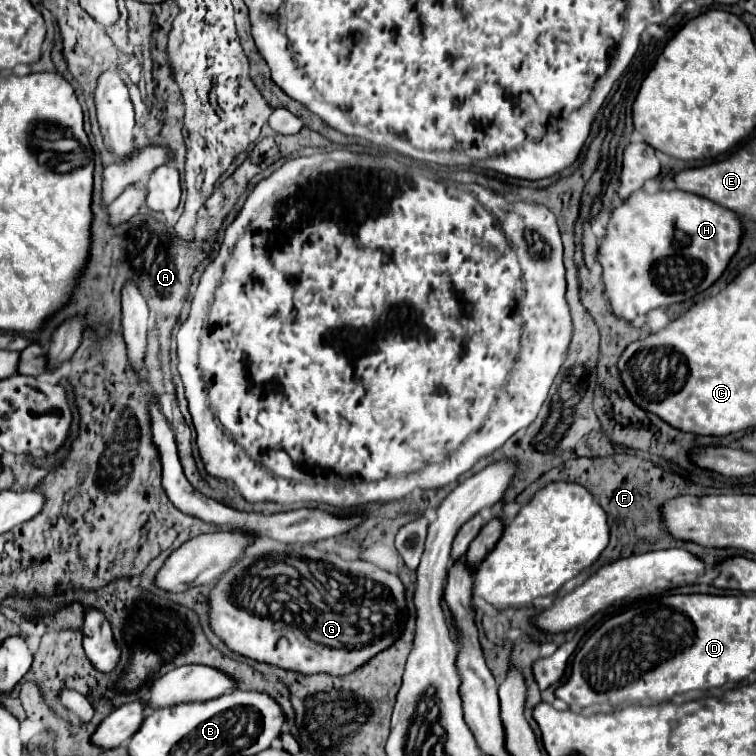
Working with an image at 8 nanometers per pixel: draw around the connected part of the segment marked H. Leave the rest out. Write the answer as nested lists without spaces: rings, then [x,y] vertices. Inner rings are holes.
[[[641,189],[641,191],[633,193],[629,199],[625,199],[619,207],[613,209],[613,215],[609,219],[609,225],[607,225],[607,237],[603,239],[603,243],[599,247],[599,257],[601,257],[601,265],[603,265],[603,283],[605,283],[605,291],[609,293],[609,301],[613,301],[613,313],[617,313],[617,317],[625,317],[627,321],[633,321],[633,319],[639,319],[639,317],[647,315],[651,309],[669,307],[669,305],[693,299],[695,295],[699,295],[705,289],[709,289],[721,277],[721,273],[729,265],[731,257],[739,251],[741,237],[743,237],[743,223],[741,223],[739,215],[735,211],[729,211],[729,209],[713,203],[713,201],[705,201],[705,197],[699,197],[699,195],[693,195],[693,193],[685,193],[685,191],[679,191],[679,189],[657,191],[657,193],[645,193]]]

